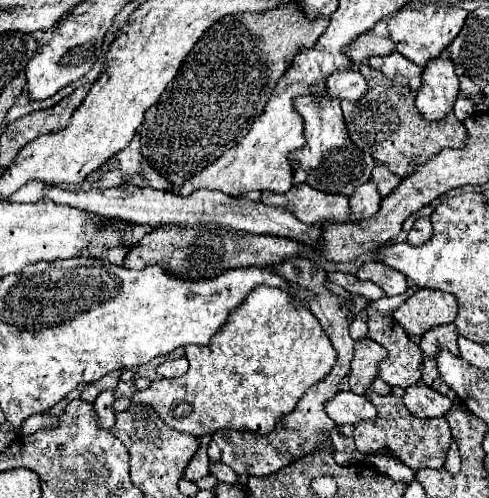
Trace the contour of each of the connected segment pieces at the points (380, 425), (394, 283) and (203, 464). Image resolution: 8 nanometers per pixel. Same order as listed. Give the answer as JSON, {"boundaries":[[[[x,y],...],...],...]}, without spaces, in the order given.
{"boundaries":[[[[365,393],[365,397],[377,407],[377,419],[373,421],[361,421],[355,425],[355,447],[361,453],[377,453],[387,451],[389,455],[397,457],[401,463],[411,467],[413,471],[419,469],[439,469],[445,463],[445,455],[451,441],[451,429],[445,419],[417,419],[413,417],[401,397],[389,393],[389,395],[377,395],[377,393]]],[[[365,263],[357,271],[357,277],[363,281],[373,281],[387,295],[401,295],[407,291],[407,279],[399,271],[381,263]]],[[[205,435],[199,439],[199,449],[193,455],[193,459],[189,461],[189,465],[183,471],[183,479],[187,481],[195,481],[201,479],[205,475],[209,475],[209,455],[207,455],[207,445],[211,441],[211,435]]]]}

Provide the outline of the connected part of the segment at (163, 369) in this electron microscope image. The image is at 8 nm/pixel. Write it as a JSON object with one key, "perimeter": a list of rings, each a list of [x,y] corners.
{"perimeter":[[[181,357],[181,359],[171,359],[161,363],[155,371],[159,377],[177,377],[177,375],[185,375],[187,369],[189,369],[189,363],[185,357]]]}

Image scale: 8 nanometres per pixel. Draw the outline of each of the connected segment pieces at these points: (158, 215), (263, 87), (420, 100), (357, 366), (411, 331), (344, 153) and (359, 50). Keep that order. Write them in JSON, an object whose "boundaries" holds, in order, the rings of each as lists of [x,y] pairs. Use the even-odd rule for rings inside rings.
{"boundaries":[[[[29,181],[21,187],[17,193],[7,197],[7,201],[15,203],[37,203],[49,199],[57,205],[69,205],[81,211],[97,213],[103,217],[119,217],[123,221],[131,223],[149,223],[151,227],[159,227],[165,223],[177,223],[177,225],[195,225],[201,221],[217,221],[221,225],[227,225],[237,231],[249,231],[249,233],[263,233],[263,235],[275,235],[275,237],[285,237],[293,239],[297,243],[317,247],[321,241],[321,229],[319,225],[305,225],[297,221],[289,211],[281,207],[269,207],[263,203],[253,203],[247,199],[233,199],[221,191],[195,191],[189,197],[181,197],[179,193],[171,191],[157,191],[151,187],[135,187],[135,185],[125,185],[121,189],[89,189],[89,191],[67,191],[57,185],[41,185],[39,181]]],[[[295,1],[281,5],[277,9],[265,13],[237,13],[225,17],[217,25],[213,25],[193,47],[193,51],[183,61],[179,73],[159,97],[159,101],[145,113],[145,121],[141,125],[141,155],[143,159],[157,169],[159,175],[167,177],[173,187],[179,187],[183,181],[193,177],[199,169],[209,165],[221,157],[221,149],[229,149],[227,143],[221,143],[221,119],[255,119],[263,113],[265,103],[269,101],[275,85],[285,75],[285,71],[293,65],[297,51],[305,47],[313,47],[315,41],[327,29],[329,19],[307,21],[301,15]]],[[[435,57],[423,69],[423,83],[417,89],[417,109],[429,121],[443,119],[451,109],[459,93],[459,79],[455,65],[449,57]]],[[[373,339],[355,341],[355,357],[351,363],[351,373],[347,377],[353,393],[363,395],[367,391],[367,387],[377,377],[377,365],[381,365],[385,357],[385,347],[375,343]]],[[[419,289],[395,313],[393,319],[409,337],[421,337],[429,329],[453,323],[457,317],[457,299],[443,291]]],[[[327,91],[321,97],[295,97],[295,109],[303,117],[305,147],[289,153],[293,165],[293,183],[307,183],[325,193],[351,195],[357,185],[371,179],[373,157],[361,153],[349,139],[339,101],[333,101]]],[[[369,31],[369,33],[363,33],[363,37],[357,37],[353,47],[345,49],[345,53],[349,53],[349,59],[353,63],[363,63],[371,55],[389,55],[393,49],[395,47],[391,39],[383,39],[373,31]]]]}

